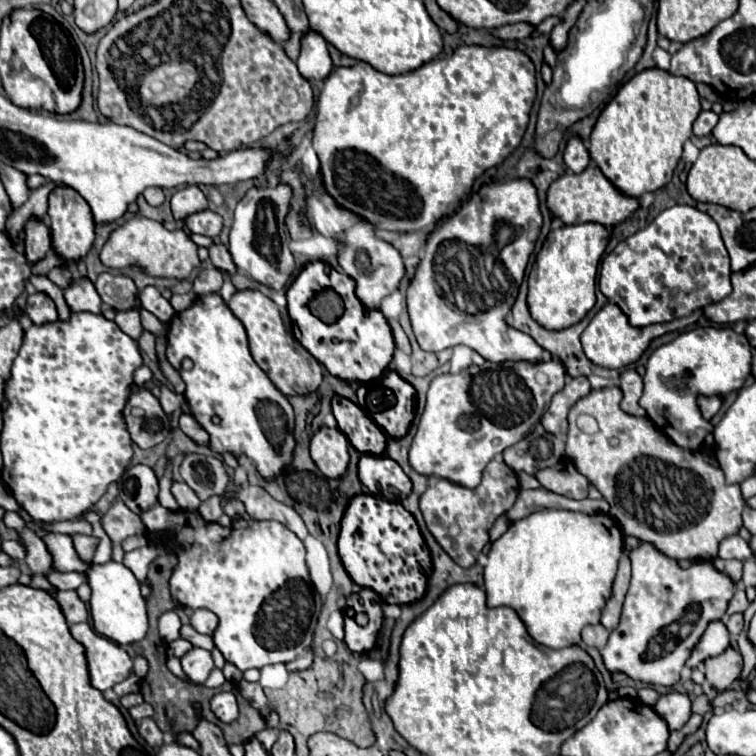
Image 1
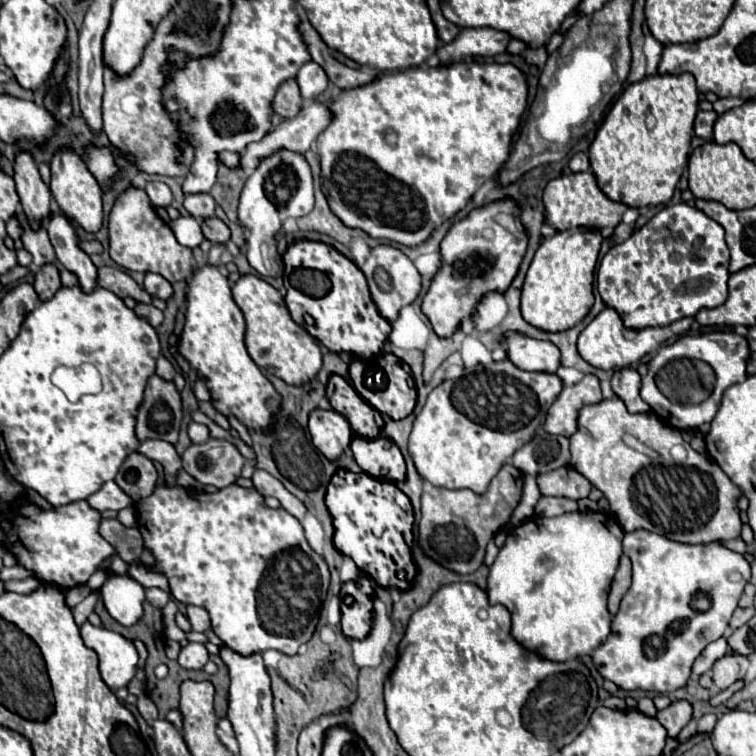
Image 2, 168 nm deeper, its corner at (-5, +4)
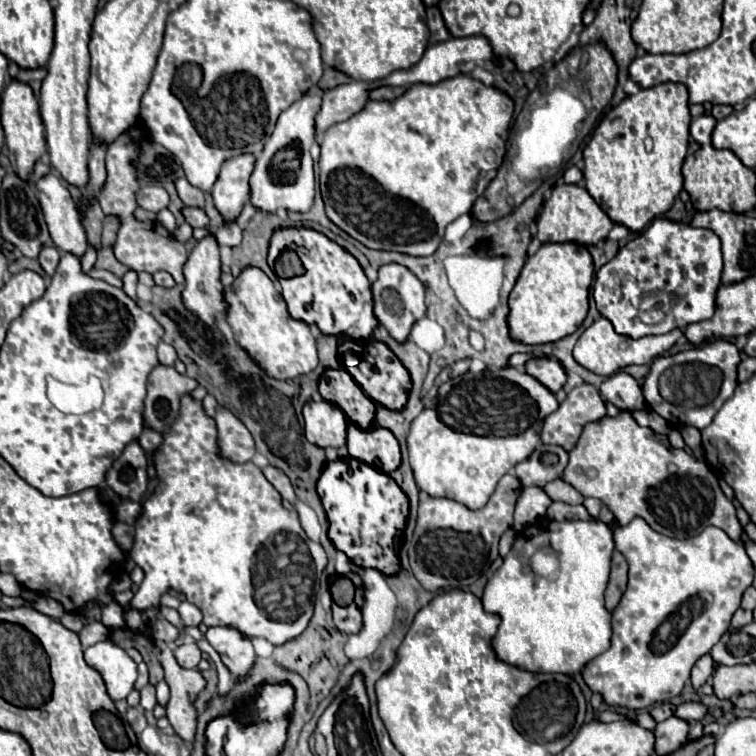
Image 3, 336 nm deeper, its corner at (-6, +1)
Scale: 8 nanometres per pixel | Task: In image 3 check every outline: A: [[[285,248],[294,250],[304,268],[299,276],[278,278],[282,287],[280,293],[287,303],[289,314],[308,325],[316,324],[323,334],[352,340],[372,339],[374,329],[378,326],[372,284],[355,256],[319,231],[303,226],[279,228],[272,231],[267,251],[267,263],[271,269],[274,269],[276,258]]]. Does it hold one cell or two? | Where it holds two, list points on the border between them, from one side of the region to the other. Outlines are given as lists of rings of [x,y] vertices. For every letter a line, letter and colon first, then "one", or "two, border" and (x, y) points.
A: one

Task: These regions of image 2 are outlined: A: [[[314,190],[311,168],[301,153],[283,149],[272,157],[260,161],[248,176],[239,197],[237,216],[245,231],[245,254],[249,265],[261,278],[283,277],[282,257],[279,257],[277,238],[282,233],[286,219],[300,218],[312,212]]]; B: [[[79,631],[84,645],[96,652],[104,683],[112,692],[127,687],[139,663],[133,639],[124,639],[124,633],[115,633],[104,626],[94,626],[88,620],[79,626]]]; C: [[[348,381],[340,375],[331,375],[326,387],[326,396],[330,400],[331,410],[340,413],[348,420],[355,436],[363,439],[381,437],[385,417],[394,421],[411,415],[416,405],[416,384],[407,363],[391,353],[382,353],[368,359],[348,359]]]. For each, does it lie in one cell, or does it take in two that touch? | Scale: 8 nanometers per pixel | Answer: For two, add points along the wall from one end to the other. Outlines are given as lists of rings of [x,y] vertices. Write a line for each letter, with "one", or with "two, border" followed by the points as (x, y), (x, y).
A: one
B: one
C: two, border (350, 381), (353, 389), (384, 417)

